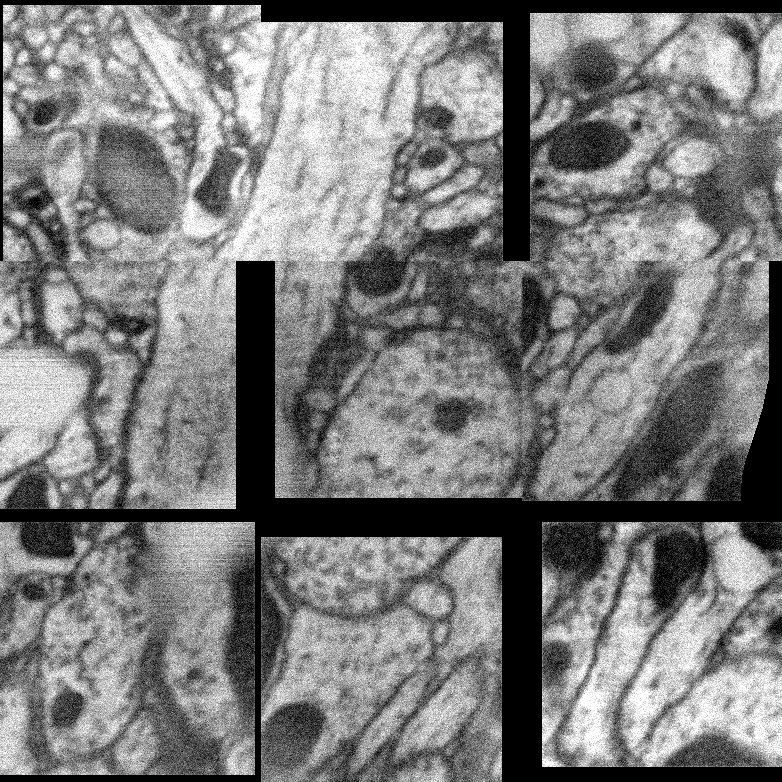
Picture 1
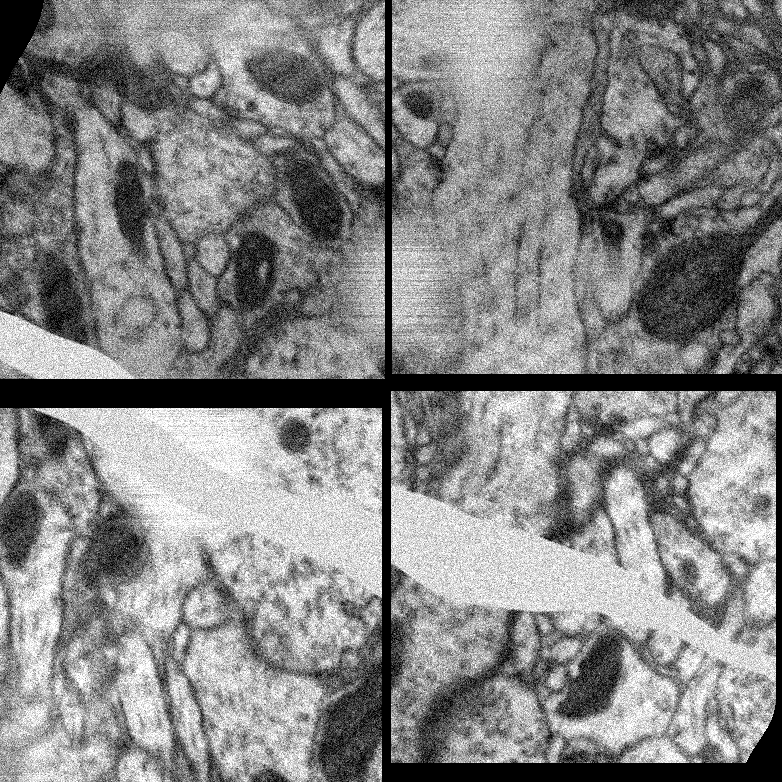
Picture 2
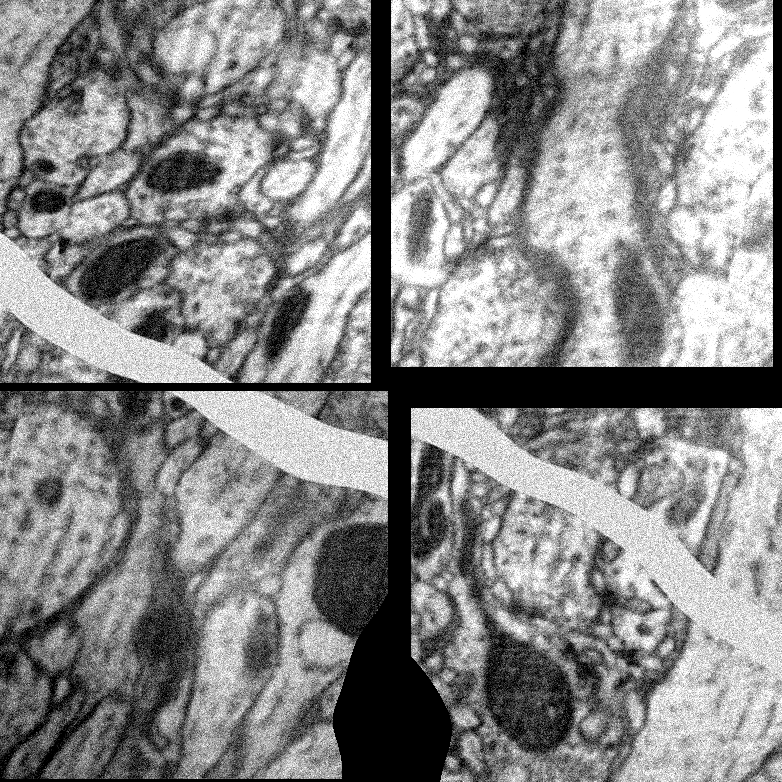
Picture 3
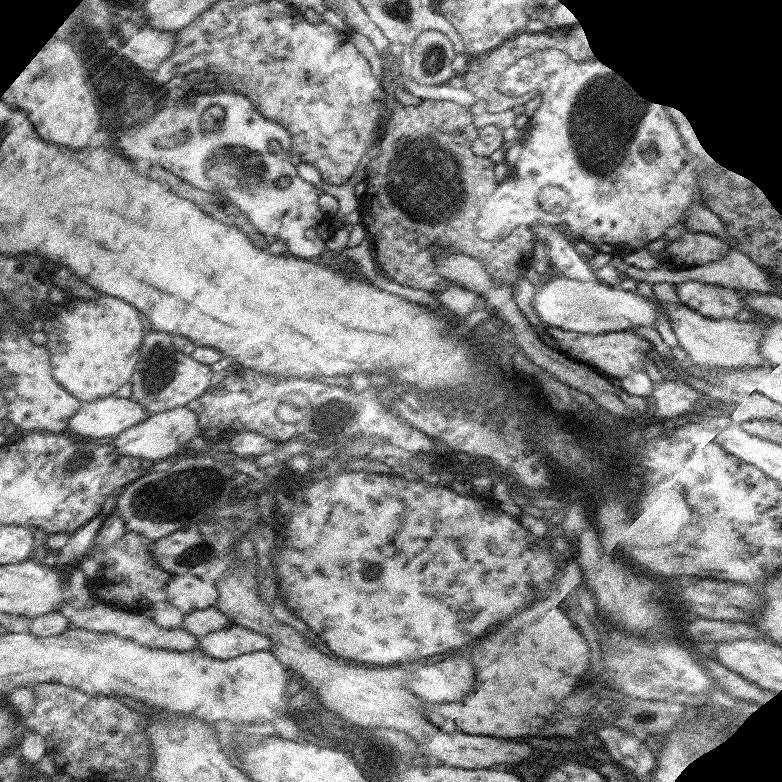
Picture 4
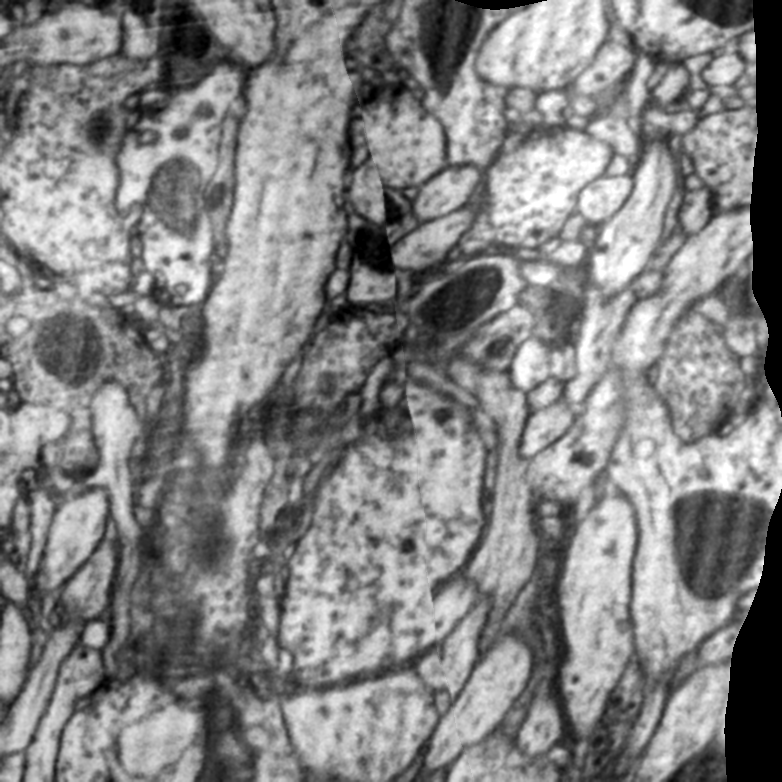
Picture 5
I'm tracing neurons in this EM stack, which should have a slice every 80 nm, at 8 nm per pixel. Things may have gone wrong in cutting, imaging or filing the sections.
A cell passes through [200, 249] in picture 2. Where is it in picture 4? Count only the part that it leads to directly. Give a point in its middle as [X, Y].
[189, 593]

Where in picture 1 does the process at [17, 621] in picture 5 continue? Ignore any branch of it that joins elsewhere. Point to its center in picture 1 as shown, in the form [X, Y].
[35, 529]

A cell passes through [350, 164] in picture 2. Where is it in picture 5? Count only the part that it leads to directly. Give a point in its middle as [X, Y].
[422, 248]

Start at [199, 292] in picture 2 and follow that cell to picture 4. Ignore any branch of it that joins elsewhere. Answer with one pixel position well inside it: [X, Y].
[200, 624]

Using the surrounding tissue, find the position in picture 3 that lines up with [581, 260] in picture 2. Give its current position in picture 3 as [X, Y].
[637, 715]

